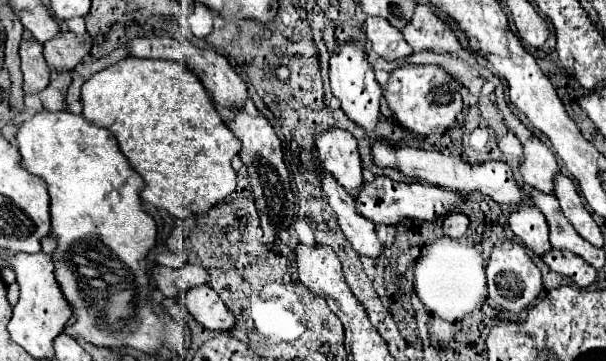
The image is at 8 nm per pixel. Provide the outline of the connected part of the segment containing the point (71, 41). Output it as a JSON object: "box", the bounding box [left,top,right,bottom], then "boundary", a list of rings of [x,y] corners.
{"box":[43,31,91,71],"boundary":[[[65,31],[63,35],[47,41],[43,47],[45,61],[51,69],[55,71],[73,71],[77,63],[83,61],[85,55],[91,51],[91,37],[85,35],[75,35],[71,31]]]}

